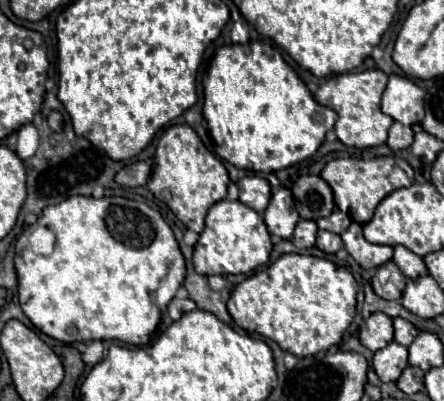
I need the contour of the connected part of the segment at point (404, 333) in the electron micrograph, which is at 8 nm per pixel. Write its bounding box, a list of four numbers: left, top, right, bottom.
[394,317,418,347]

